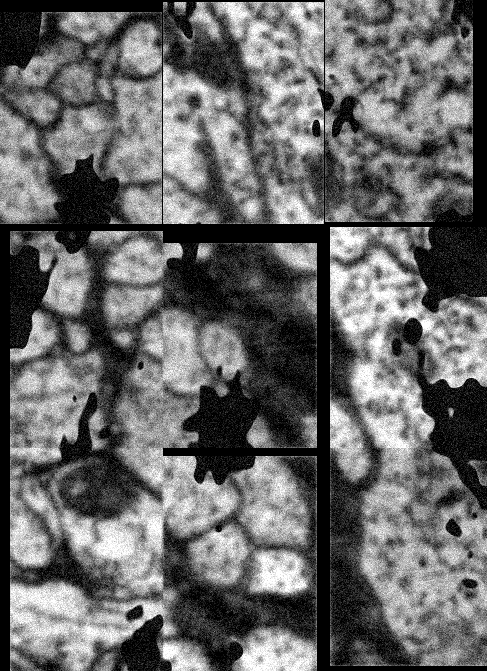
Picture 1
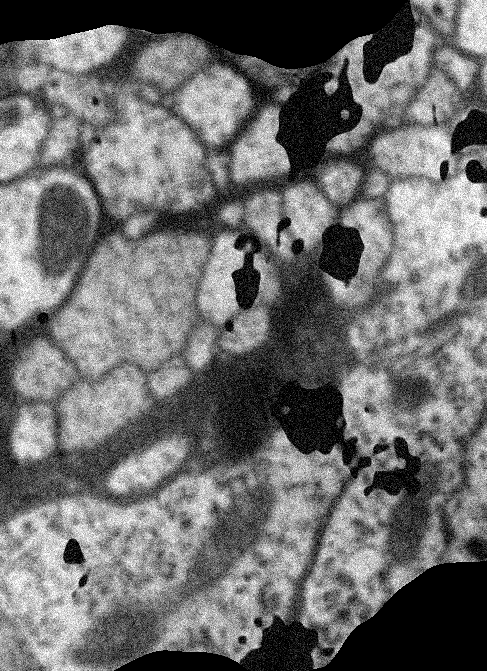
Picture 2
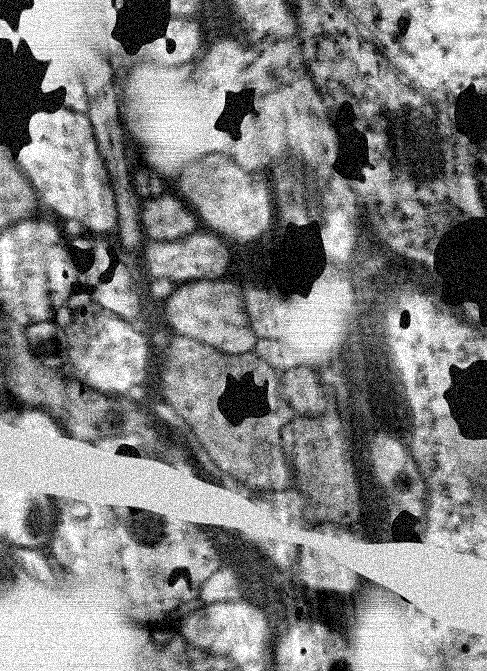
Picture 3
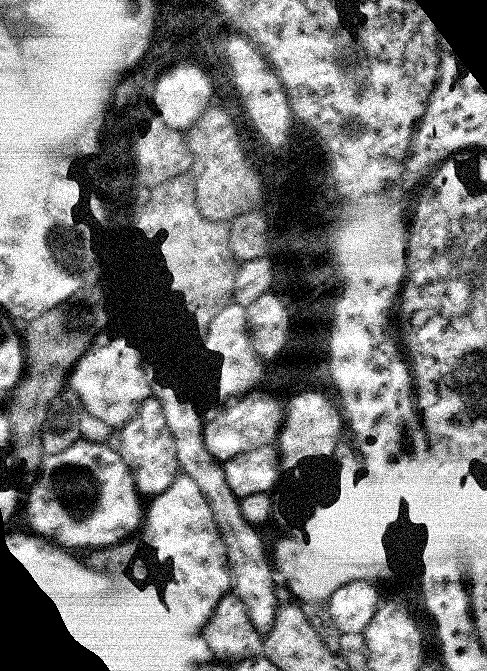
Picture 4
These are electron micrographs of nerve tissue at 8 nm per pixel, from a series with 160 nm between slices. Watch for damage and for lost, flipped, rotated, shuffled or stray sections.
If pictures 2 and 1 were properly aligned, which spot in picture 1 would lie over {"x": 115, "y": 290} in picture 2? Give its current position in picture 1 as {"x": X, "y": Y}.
{"x": 167, "y": 461}

